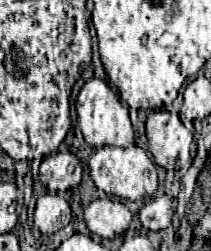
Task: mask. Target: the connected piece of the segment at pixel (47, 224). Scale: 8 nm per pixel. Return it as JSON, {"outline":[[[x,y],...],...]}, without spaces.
{"outline":[[[43,195],[37,199],[33,223],[41,233],[57,233],[71,221],[71,207],[63,197]]]}

